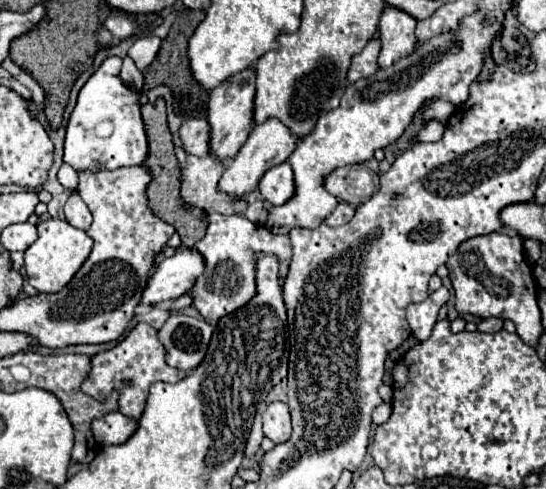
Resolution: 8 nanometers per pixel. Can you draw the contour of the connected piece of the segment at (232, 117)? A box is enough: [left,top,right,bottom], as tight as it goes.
[207,66,255,160]

